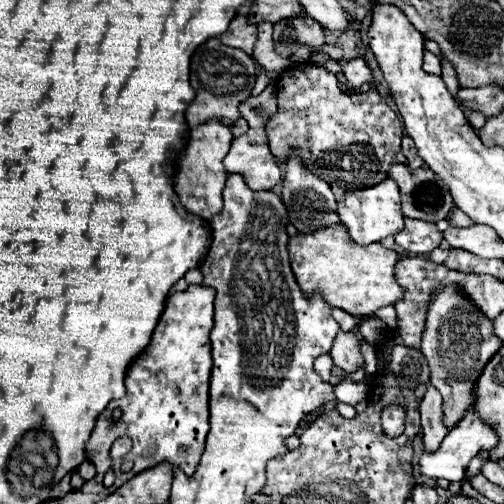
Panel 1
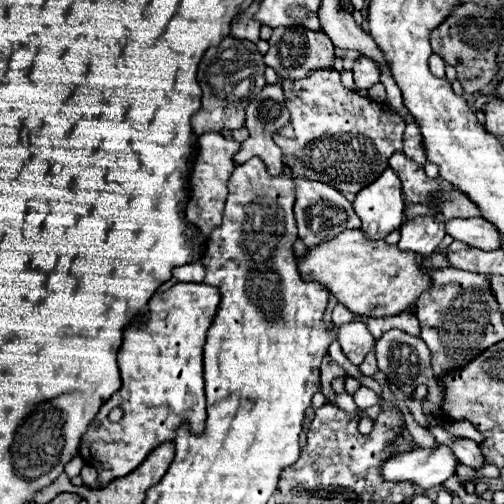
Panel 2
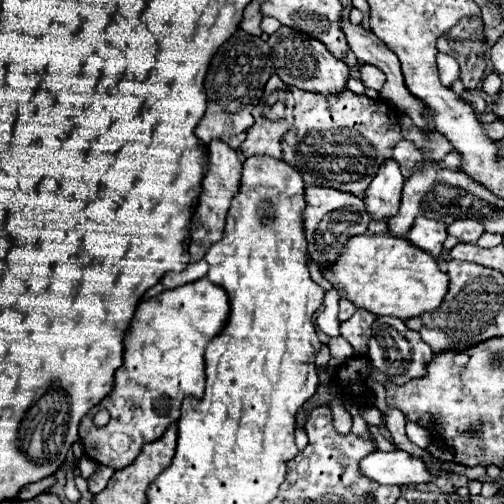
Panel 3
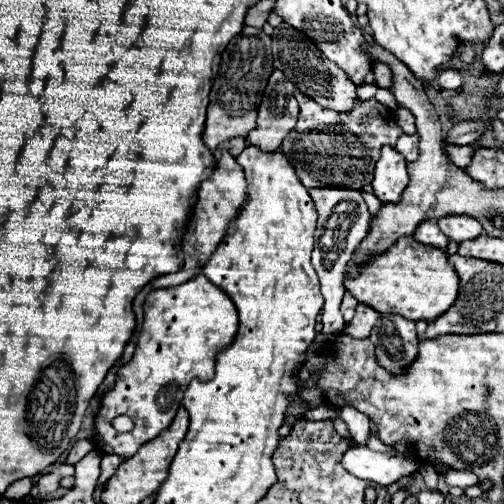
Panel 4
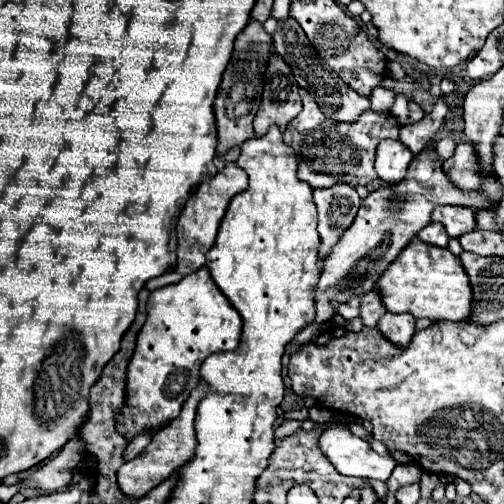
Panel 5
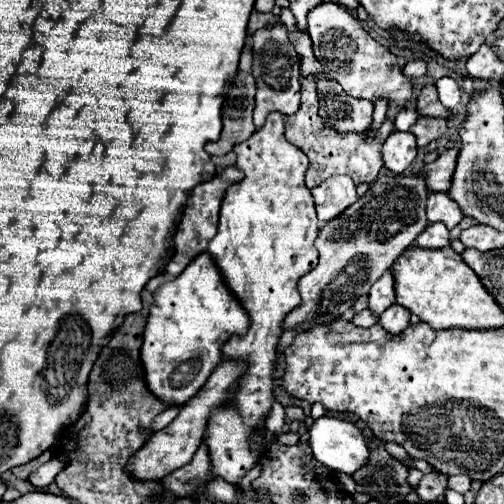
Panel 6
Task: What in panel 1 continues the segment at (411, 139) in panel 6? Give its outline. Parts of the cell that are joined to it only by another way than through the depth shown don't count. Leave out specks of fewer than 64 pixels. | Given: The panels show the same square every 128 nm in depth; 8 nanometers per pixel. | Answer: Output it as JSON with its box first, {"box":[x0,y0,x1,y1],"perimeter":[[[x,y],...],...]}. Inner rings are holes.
{"box":[338,178,404,244],"perimeter":[[[390,178],[382,180],[376,186],[364,188],[364,190],[356,190],[356,192],[346,192],[346,196],[338,202],[338,210],[342,216],[342,224],[348,228],[352,240],[356,244],[372,244],[372,242],[380,242],[386,236],[394,236],[400,230],[404,230],[404,214],[400,208],[400,190],[398,184]]]}

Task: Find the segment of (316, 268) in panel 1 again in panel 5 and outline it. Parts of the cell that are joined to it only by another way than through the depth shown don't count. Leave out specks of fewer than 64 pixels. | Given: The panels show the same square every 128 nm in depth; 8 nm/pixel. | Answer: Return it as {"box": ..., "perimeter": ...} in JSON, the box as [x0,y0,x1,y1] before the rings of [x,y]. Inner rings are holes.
{"box":[376,238,472,322],"perimeter":[[[418,238],[396,256],[376,286],[382,292],[386,310],[394,314],[408,312],[414,318],[428,318],[432,322],[466,322],[472,316],[472,286],[458,256],[448,248],[430,246]]]}

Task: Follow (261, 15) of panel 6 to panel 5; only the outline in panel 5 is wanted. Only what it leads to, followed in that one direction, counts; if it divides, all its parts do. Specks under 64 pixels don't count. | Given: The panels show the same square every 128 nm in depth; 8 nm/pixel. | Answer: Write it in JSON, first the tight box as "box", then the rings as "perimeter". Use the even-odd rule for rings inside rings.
{"box":[214,20,272,156],"perimeter":[[[250,20],[248,26],[238,34],[234,42],[234,54],[224,72],[224,78],[214,102],[214,114],[216,114],[216,126],[218,126],[218,146],[216,146],[218,156],[224,156],[230,148],[240,146],[242,142],[254,136],[252,120],[256,116],[256,110],[262,98],[264,68],[266,68],[270,44],[272,44],[272,36],[264,32],[258,20]]]}

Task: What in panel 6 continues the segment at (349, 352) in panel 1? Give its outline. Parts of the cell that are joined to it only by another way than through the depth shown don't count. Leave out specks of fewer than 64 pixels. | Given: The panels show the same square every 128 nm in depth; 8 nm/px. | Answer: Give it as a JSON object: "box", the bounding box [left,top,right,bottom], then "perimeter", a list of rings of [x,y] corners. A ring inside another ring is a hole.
{"box":[370,268,396,316],"perimeter":[[[388,268],[380,280],[376,280],[376,284],[370,288],[370,310],[372,314],[380,316],[396,298],[394,294],[394,276],[392,276],[392,268]]]}

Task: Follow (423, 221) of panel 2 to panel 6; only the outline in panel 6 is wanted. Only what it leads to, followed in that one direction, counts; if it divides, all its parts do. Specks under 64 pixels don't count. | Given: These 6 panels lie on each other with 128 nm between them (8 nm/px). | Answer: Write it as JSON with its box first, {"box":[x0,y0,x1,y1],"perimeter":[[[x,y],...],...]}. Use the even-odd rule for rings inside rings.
{"box":[416,224,450,248],"perimeter":[[[428,224],[426,230],[416,238],[416,244],[420,248],[444,248],[450,246],[448,240],[448,228],[444,224]]]}

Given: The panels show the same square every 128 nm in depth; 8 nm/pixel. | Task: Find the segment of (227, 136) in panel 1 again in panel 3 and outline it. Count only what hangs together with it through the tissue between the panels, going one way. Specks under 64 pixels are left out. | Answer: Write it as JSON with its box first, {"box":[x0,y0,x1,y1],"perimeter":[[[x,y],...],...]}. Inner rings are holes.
{"box":[188,140,242,262],"perimeter":[[[214,140],[212,144],[208,144],[208,154],[210,154],[210,166],[208,166],[208,172],[204,176],[200,200],[198,200],[198,206],[196,206],[194,216],[192,216],[192,238],[190,238],[190,248],[188,248],[190,262],[204,258],[208,248],[222,238],[222,232],[226,226],[226,216],[230,210],[230,202],[238,194],[240,178],[242,178],[242,158],[228,144],[224,144],[222,140]]]}

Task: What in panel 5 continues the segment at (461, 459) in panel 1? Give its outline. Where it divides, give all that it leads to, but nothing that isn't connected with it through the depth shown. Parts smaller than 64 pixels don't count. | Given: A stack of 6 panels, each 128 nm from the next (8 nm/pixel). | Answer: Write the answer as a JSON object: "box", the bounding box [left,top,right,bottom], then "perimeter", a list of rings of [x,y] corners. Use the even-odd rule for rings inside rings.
{"box":[320,424,396,480],"perimeter":[[[328,424],[320,434],[320,450],[344,476],[388,480],[396,460],[378,456],[366,440],[354,436],[344,424]]]}

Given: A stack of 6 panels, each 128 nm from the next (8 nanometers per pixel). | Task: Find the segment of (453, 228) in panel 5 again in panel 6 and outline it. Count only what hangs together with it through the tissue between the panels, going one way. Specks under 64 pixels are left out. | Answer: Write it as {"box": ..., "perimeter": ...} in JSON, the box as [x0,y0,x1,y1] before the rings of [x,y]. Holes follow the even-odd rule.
{"box":[428,192,462,228],"perimeter":[[[432,192],[428,196],[428,222],[444,222],[450,228],[454,228],[462,220],[462,212],[454,200],[448,198],[444,192]]]}

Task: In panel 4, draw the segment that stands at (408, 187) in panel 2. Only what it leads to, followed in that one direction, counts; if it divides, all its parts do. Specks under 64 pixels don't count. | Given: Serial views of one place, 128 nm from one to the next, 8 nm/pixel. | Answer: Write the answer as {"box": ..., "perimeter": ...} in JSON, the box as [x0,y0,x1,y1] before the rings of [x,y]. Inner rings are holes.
{"box":[396,134,420,162],"perimeter":[[[402,134],[396,142],[396,150],[400,150],[400,154],[406,158],[406,162],[412,162],[418,158],[418,142],[420,142],[418,134],[412,134],[412,136]]]}

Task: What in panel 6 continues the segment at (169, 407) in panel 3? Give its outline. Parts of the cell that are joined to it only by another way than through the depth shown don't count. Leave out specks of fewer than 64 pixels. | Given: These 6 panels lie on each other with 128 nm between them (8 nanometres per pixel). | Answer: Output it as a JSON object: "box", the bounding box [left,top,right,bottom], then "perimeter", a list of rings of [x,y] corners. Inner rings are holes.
{"box":[142,252,250,406],"perimeter":[[[202,252],[184,268],[180,276],[154,292],[154,304],[144,330],[142,362],[152,384],[152,392],[168,406],[184,404],[204,386],[212,370],[222,360],[222,346],[232,334],[244,334],[250,316],[242,302],[232,294],[220,268],[208,252]]]}

